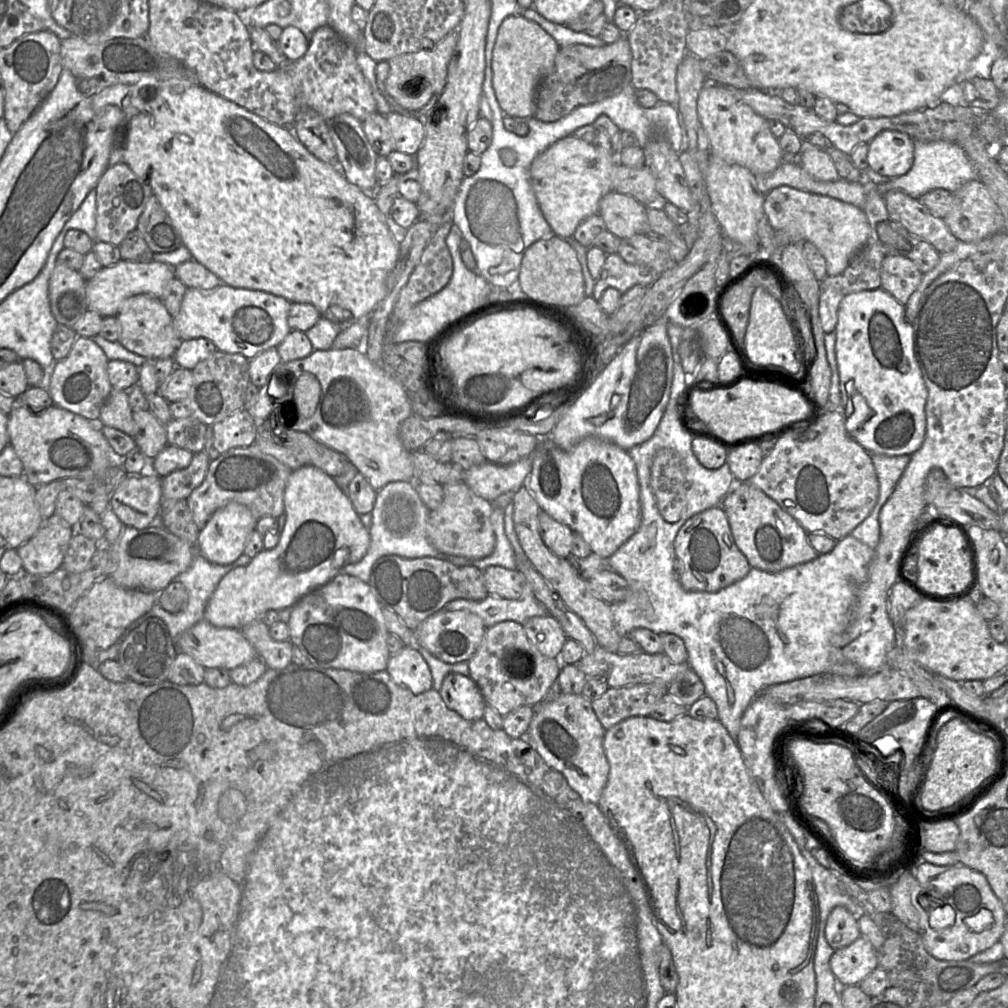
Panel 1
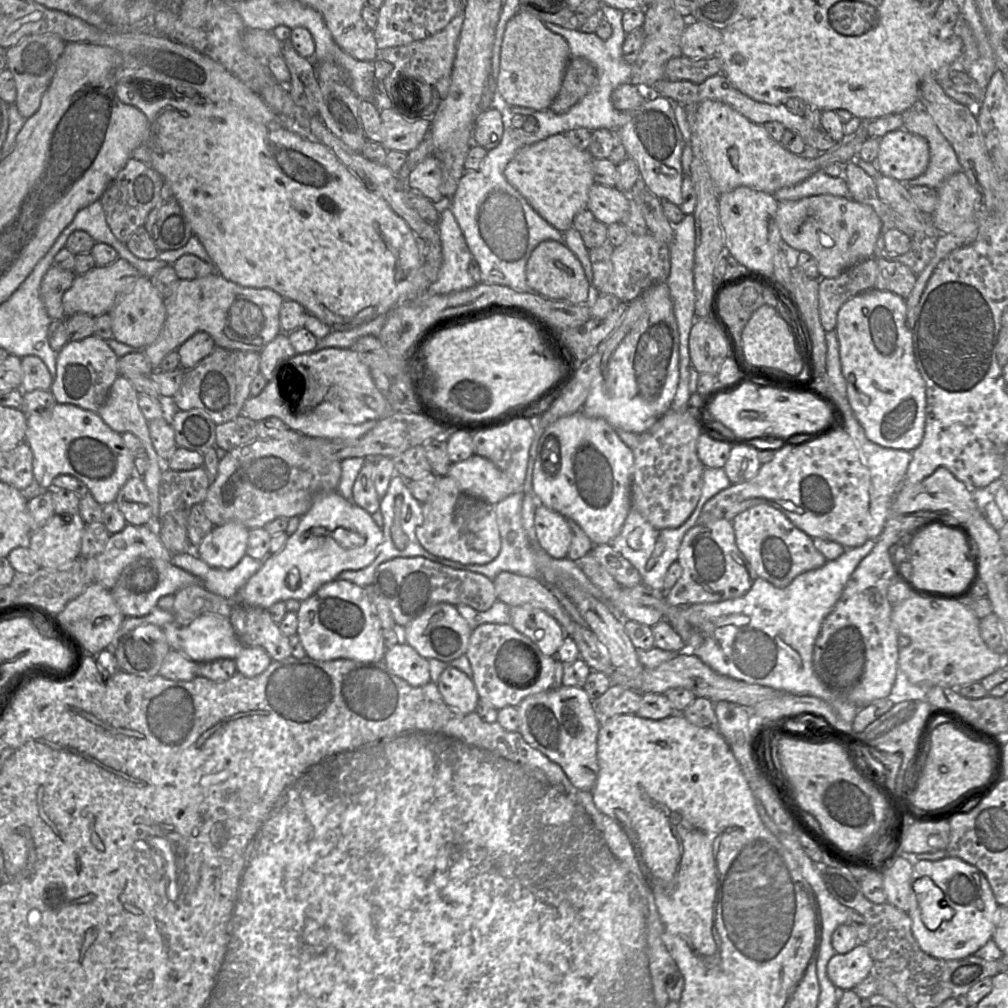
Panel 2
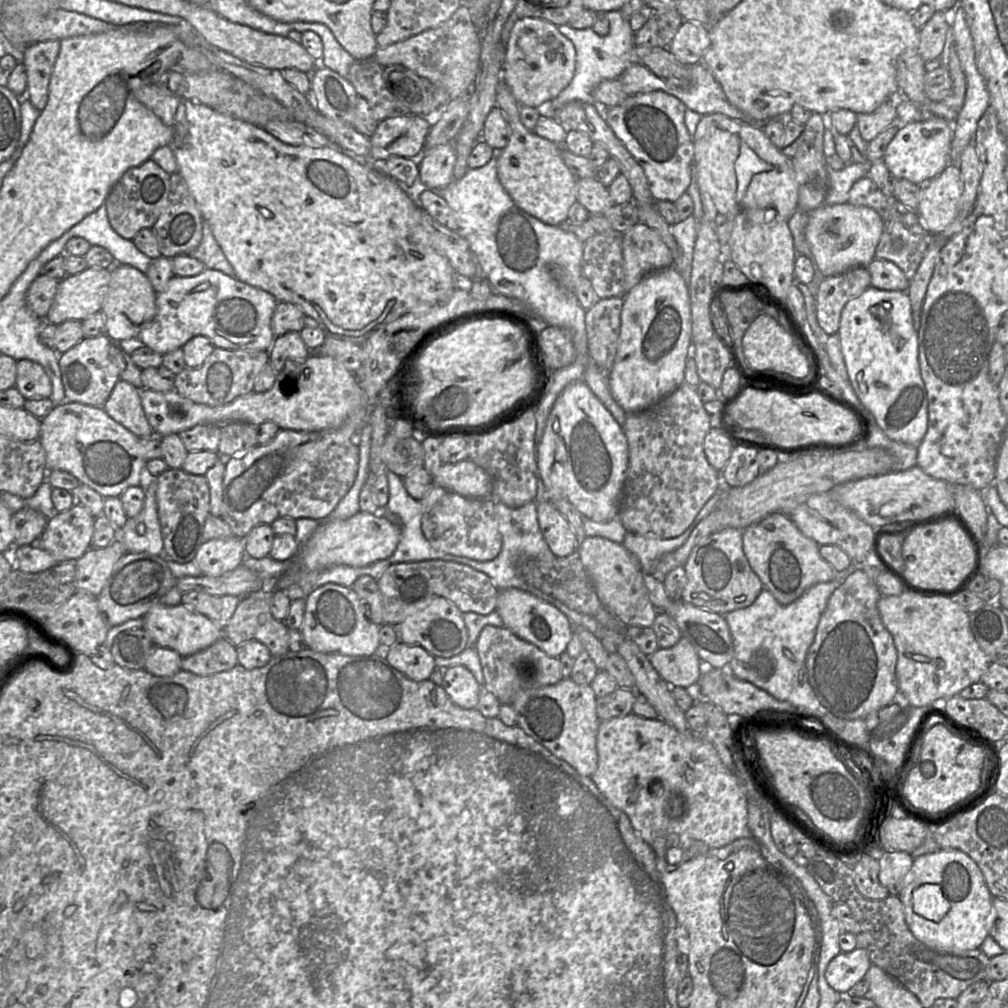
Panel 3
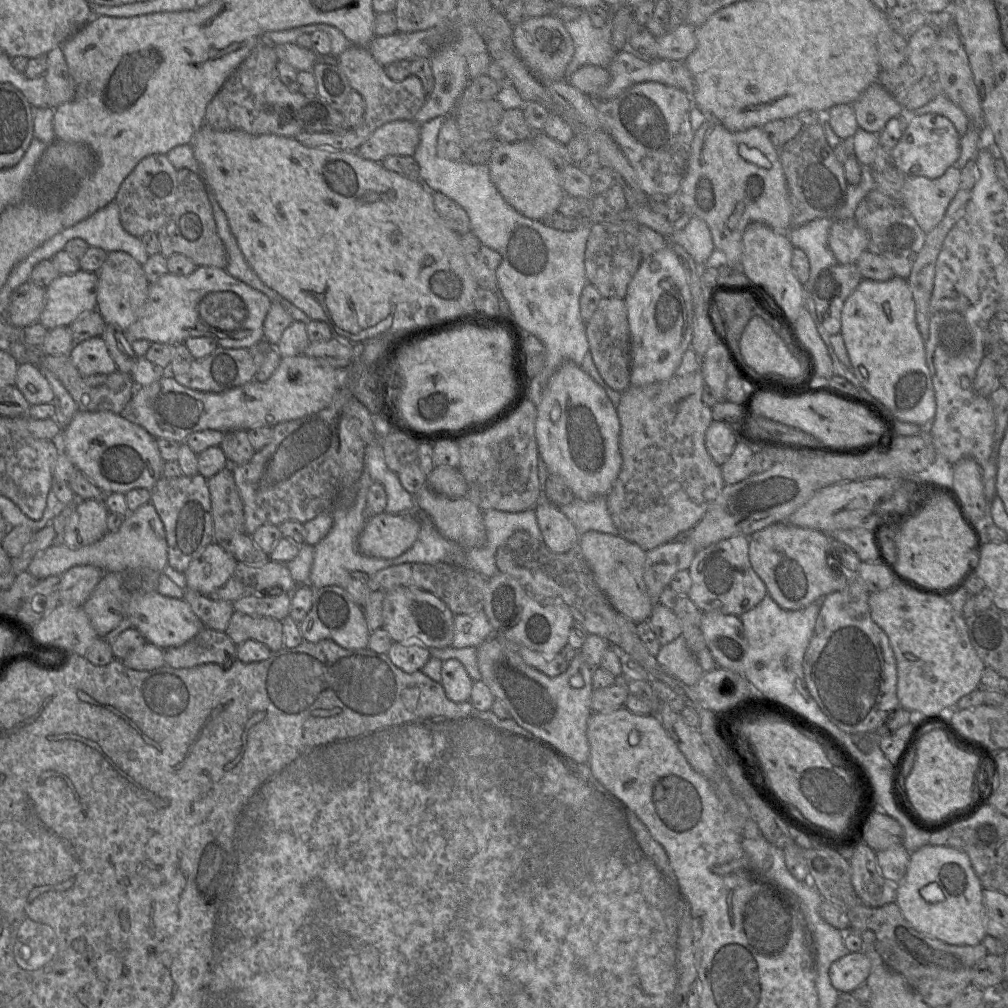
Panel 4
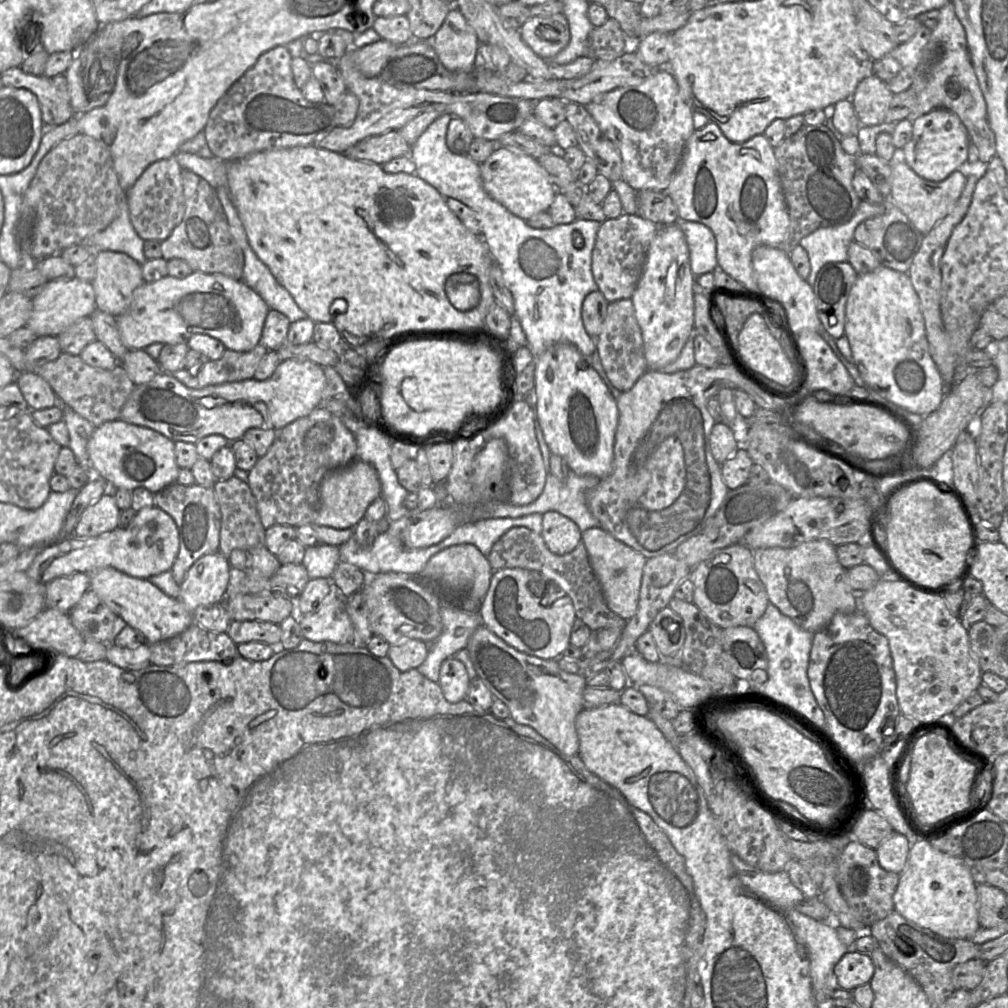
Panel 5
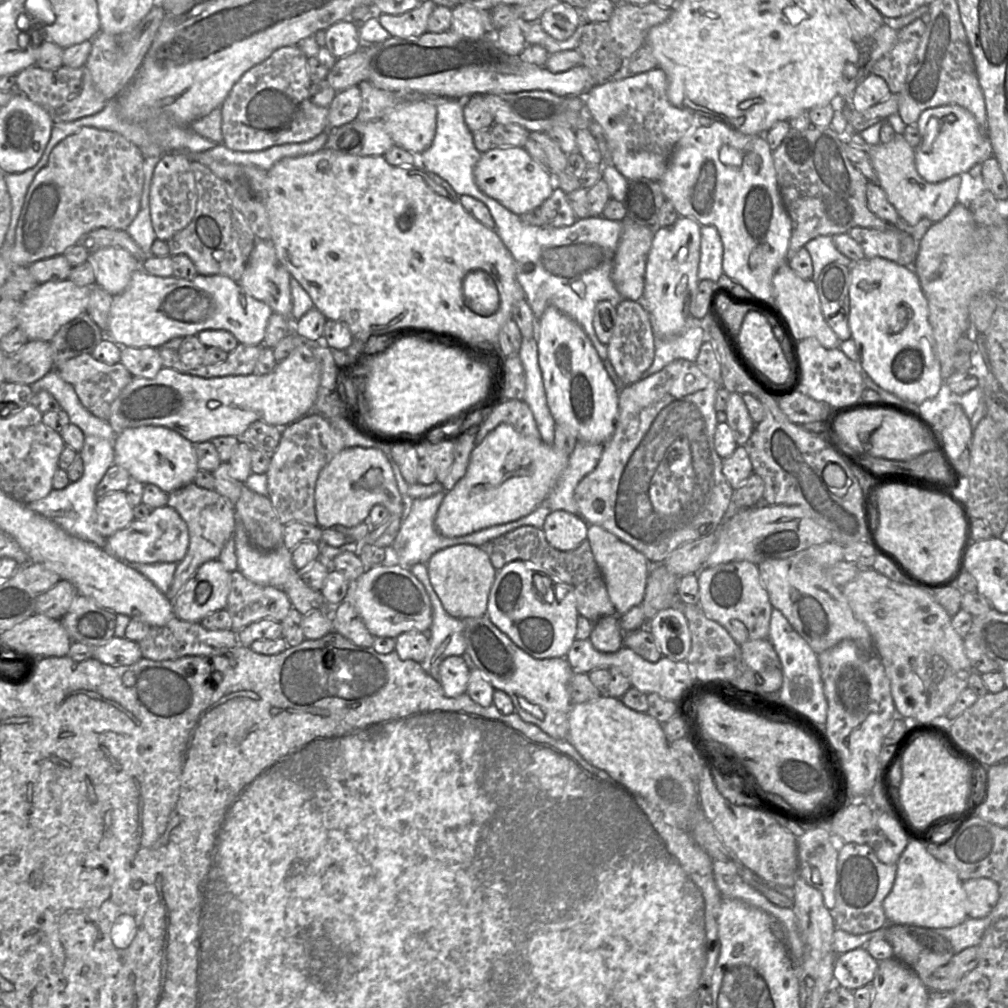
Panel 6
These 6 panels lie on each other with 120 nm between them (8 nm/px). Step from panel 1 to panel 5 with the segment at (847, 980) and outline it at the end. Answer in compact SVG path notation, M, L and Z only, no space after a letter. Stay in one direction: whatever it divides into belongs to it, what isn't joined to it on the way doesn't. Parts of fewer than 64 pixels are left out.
M849 949L834 967L838 986L847 991L870 982L874 973L871 957Z

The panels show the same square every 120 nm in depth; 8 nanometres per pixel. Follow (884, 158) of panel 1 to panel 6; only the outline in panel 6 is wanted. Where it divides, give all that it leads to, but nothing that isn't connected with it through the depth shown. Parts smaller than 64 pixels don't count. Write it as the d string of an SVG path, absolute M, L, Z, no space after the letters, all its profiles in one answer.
M943 105L923 111L915 126L921 141L915 149L918 174L928 183L942 182L955 175L969 172L975 164L993 157L991 143L974 116L959 105Z

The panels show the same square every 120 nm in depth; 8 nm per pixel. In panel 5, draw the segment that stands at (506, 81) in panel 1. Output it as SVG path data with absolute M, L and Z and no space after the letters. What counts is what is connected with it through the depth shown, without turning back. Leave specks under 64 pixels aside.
M563 13L530 17L519 33L528 47L544 60L556 56L570 41L568 21Z

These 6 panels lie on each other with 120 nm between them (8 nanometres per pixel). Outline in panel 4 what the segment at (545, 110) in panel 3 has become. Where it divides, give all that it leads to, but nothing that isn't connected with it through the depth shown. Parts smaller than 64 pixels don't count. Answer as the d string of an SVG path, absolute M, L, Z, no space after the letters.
M583 10L577 19L563 23L574 44L574 54L566 68L565 80L568 81L576 70L585 65L608 67L617 54L611 43L612 14L613 11L609 11L607 23L602 28L592 25L587 10Z

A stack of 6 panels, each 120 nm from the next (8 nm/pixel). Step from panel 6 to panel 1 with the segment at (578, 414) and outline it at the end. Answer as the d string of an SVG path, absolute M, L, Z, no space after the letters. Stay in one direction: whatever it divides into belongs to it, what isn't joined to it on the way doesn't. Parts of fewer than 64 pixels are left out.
M550 433L539 438L539 445L531 453L532 470L523 485L530 490L542 511L580 534L592 553L609 559L635 534L641 523L640 486L632 457L628 451L601 437L588 436L569 450L558 447L550 439Z

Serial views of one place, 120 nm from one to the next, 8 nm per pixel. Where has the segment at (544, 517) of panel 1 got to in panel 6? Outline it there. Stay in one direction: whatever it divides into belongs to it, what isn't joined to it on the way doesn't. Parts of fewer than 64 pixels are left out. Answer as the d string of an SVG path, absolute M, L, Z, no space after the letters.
M555 510L546 517L542 530L553 548L572 551L587 539L588 526L580 515Z

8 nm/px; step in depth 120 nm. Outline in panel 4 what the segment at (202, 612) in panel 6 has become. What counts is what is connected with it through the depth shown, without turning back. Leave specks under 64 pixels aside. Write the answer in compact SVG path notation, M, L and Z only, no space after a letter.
M218 543L207 545L184 572L186 590L209 595L224 585L232 576L238 561Z

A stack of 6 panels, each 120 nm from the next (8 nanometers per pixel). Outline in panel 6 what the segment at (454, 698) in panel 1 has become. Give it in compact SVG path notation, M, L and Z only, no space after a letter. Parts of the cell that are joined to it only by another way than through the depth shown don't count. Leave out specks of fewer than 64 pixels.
M449 656L439 667L440 685L448 697L456 697L466 692L470 669L462 656Z

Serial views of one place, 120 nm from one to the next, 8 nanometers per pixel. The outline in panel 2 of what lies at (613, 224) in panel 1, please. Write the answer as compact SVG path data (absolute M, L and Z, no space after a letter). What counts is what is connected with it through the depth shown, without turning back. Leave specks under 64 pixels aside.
M594 184L589 191L587 208L606 226L620 223L629 212L632 197L615 187Z

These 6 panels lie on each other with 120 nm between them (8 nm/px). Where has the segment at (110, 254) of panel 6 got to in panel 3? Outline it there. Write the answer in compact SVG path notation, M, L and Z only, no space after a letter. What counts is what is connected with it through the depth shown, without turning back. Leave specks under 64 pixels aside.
M115 263L111 268L110 282L101 309L105 315L106 335L117 343L137 338L156 315L156 294L145 273L129 265Z

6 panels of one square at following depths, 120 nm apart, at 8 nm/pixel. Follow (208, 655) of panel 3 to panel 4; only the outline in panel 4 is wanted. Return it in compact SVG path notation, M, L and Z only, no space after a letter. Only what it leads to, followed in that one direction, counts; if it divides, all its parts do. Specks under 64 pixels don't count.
M204 626L187 642L164 649L164 662L173 668L214 663L227 666L237 658L237 645L226 632Z

